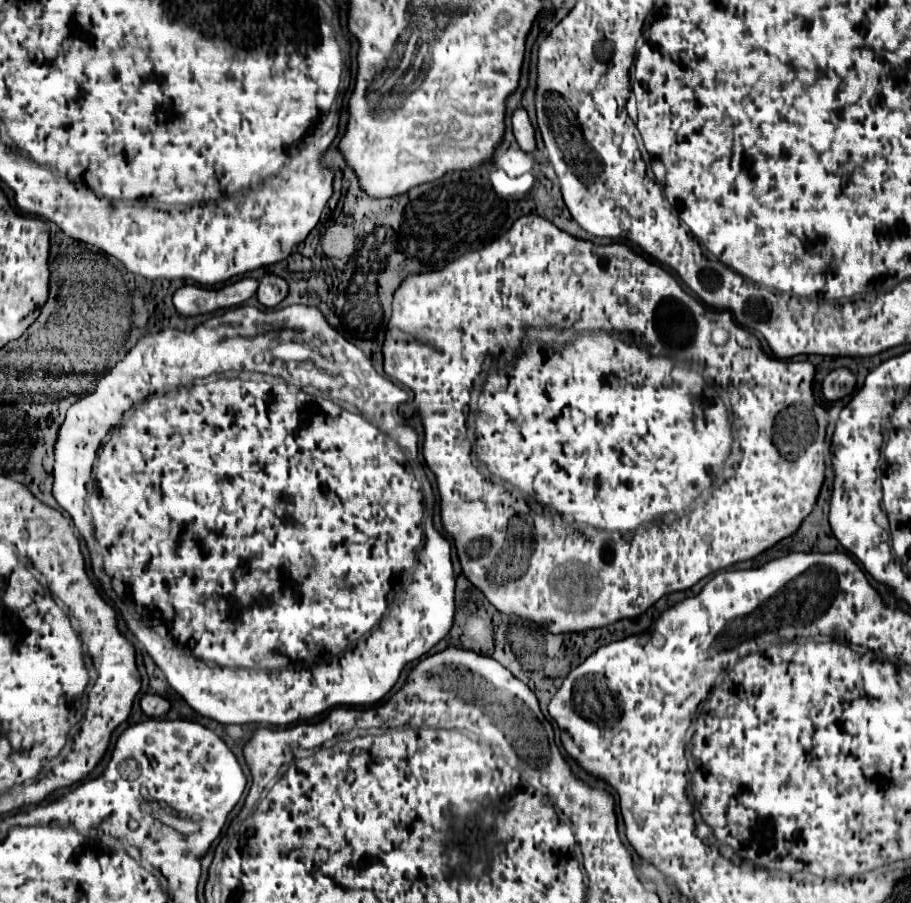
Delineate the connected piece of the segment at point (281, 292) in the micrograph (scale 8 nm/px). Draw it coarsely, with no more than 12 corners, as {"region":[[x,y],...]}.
{"region":[[275,274],[263,276],[257,300],[273,308],[287,296],[287,282]]}

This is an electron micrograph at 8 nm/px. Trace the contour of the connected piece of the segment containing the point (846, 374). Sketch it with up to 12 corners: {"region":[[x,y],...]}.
{"region":[[847,368],[829,372],[821,384],[825,400],[839,400],[855,388]]}

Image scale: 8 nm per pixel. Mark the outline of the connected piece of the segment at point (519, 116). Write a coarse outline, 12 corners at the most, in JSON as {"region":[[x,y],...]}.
{"region":[[523,106],[513,110],[511,124],[521,150],[535,148],[535,130]]}

